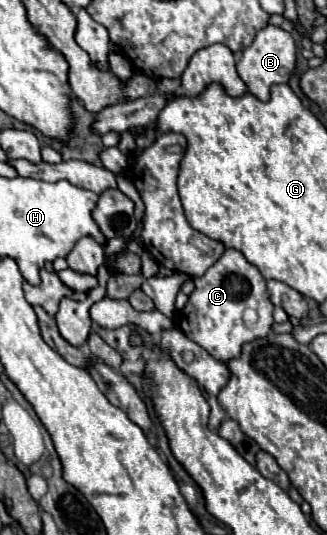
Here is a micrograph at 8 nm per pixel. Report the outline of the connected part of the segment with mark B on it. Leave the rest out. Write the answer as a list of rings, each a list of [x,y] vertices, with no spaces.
[[[268,25],[262,31],[258,31],[254,43],[244,49],[240,61],[238,61],[238,75],[246,83],[248,93],[258,97],[260,101],[268,101],[270,87],[274,84],[287,83],[296,66],[296,44],[292,35],[280,27]]]

